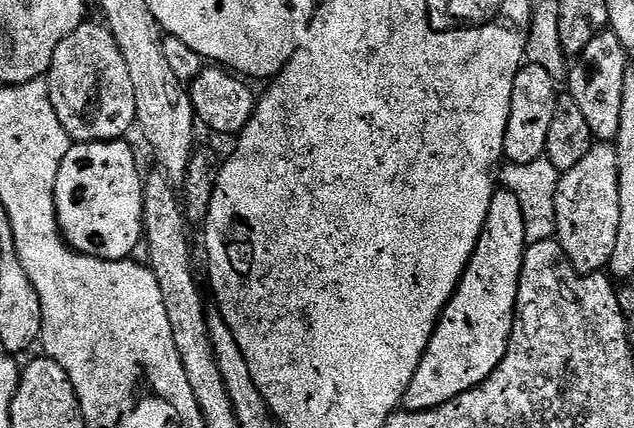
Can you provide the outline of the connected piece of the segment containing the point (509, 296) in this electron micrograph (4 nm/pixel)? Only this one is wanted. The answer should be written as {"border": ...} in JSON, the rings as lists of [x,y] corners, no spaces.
{"border":[[[505,190],[495,191],[476,250],[464,270],[454,296],[446,303],[446,309],[435,324],[432,338],[420,358],[420,366],[408,386],[404,401],[405,411],[429,412],[431,408],[444,406],[460,394],[472,390],[477,384],[483,384],[494,373],[496,366],[504,358],[506,343],[510,341],[520,270],[527,247],[524,214],[520,210],[520,202],[516,202],[516,194]]]}

